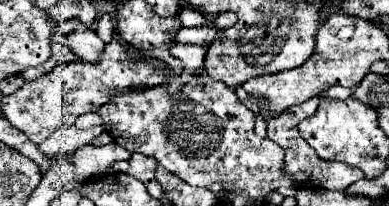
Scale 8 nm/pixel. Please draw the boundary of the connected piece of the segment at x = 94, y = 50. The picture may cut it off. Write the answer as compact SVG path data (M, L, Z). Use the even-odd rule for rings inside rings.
M77 24L75 30L67 36L67 46L75 52L75 56L85 58L87 62L97 62L97 56L103 50L103 40L95 34L95 30L85 24Z

